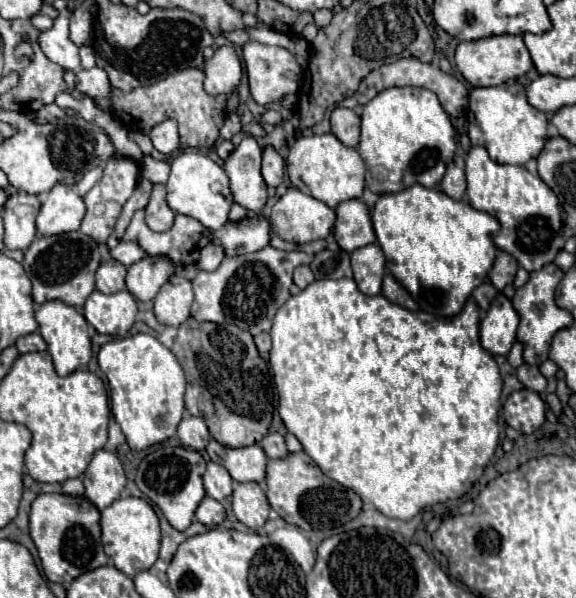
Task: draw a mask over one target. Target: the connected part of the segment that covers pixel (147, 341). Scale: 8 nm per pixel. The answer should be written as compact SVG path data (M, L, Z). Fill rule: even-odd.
M135 334L101 346L97 360L109 380L113 416L131 450L143 450L171 438L185 412L185 374L171 350L149 334Z

